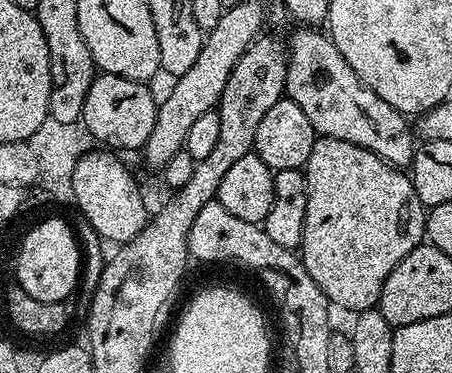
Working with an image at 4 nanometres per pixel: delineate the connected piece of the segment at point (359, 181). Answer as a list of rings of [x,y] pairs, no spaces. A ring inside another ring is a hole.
[[[318,138],[316,145],[311,149],[311,157],[307,157],[303,168],[305,180],[307,181],[307,217],[303,217],[303,241],[299,248],[299,256],[302,264],[306,267],[311,280],[315,281],[319,289],[323,291],[334,308],[342,307],[345,311],[358,313],[376,308],[381,301],[383,285],[387,277],[391,277],[391,269],[411,253],[425,239],[425,212],[426,208],[421,206],[419,197],[413,188],[413,180],[404,170],[392,167],[385,163],[378,155],[363,149],[359,145],[351,145],[351,141],[339,141],[338,139]]]

